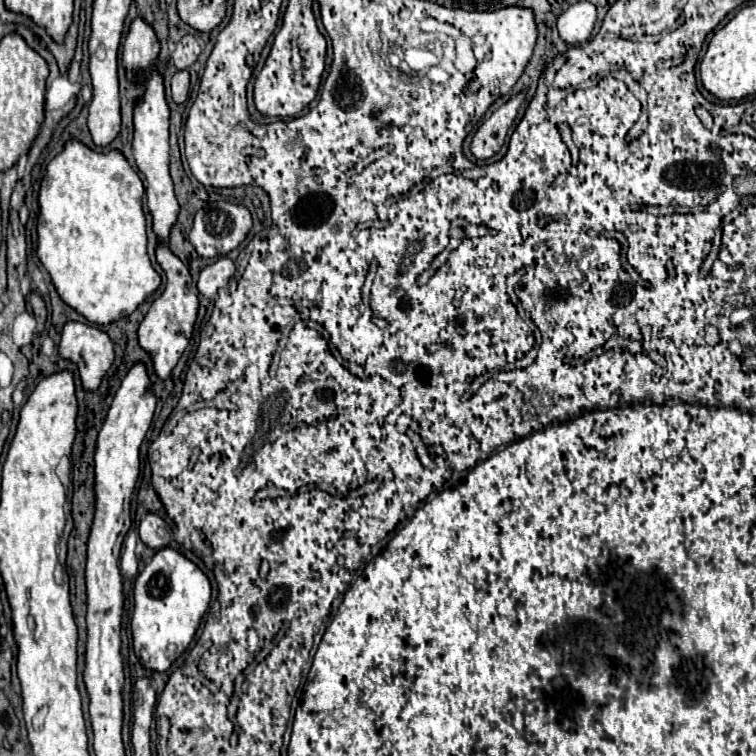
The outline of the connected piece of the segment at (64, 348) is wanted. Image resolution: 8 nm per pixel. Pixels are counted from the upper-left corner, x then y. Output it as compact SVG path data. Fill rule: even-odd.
M68 322L64 326L58 352L64 360L76 364L86 392L98 390L114 362L114 348L108 334L82 322Z

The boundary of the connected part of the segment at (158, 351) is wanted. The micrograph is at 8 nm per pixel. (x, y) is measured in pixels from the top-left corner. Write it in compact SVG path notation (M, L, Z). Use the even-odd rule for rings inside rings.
M158 244L156 260L166 274L166 288L164 288L162 296L158 296L152 302L146 318L142 320L142 324L138 328L138 344L144 352L150 354L154 374L160 380L168 380L176 362L180 360L182 352L186 350L186 346L192 338L192 326L196 322L200 302L198 302L198 294L192 292L192 276L188 272L188 268L180 262L180 258L176 258L164 244Z

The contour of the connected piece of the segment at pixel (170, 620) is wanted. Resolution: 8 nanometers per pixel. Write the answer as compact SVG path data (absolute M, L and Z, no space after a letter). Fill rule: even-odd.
M170 546L160 548L154 554L152 562L138 574L138 578L134 582L134 616L130 622L134 652L146 668L164 672L188 648L188 644L192 642L192 638L196 634L196 628L200 626L202 616L206 614L206 610L210 606L210 596L212 596L210 580L192 560L188 560L184 554L180 554L178 550L174 550Z

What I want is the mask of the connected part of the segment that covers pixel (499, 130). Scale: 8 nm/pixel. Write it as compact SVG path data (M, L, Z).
M526 90L512 96L504 106L494 110L488 120L482 122L482 126L476 130L476 134L472 138L472 154L476 158L486 160L500 152L500 148L504 146L506 134L516 120L518 108L522 106L524 100L526 100Z

